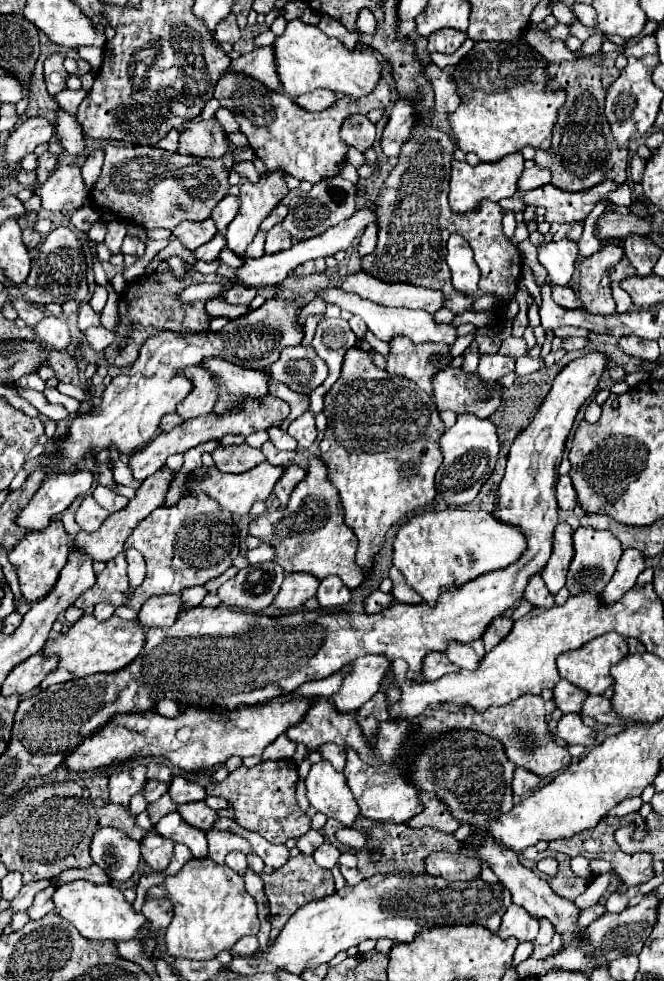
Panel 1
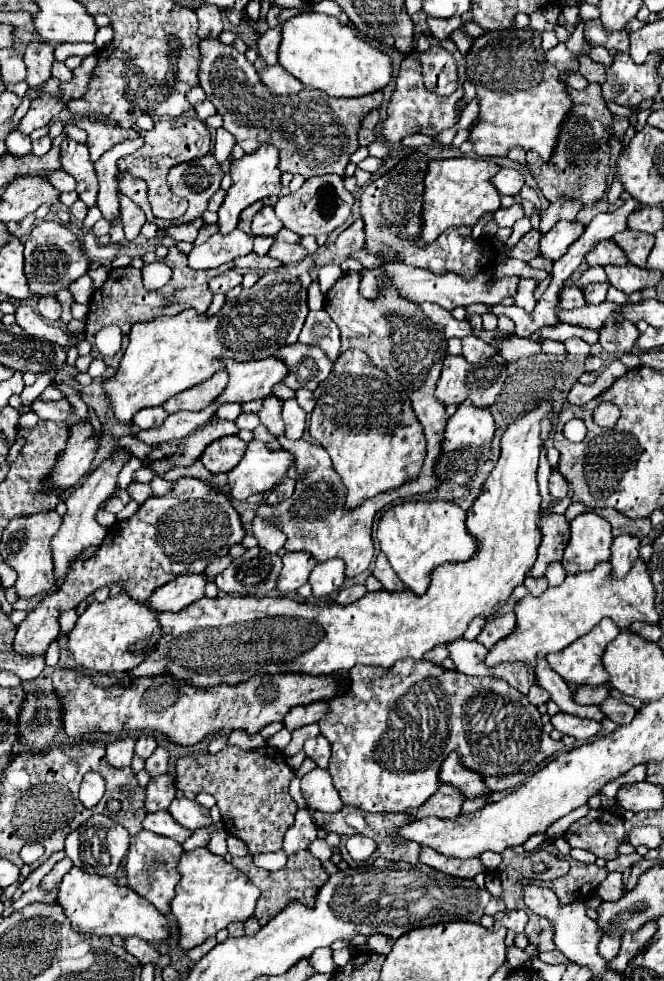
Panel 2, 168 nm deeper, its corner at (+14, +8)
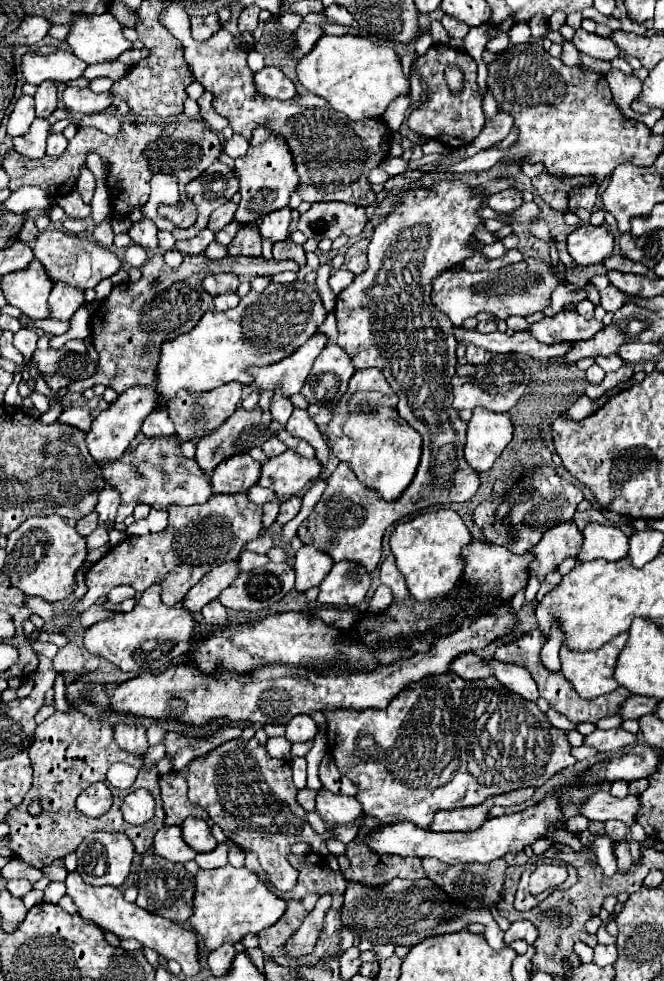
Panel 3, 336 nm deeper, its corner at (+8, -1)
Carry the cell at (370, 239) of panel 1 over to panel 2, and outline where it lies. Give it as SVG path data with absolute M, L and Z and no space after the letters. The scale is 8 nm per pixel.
M358 218L352 226L348 226L344 232L336 238L336 254L338 256L350 256L352 252L358 252L364 248L364 222Z

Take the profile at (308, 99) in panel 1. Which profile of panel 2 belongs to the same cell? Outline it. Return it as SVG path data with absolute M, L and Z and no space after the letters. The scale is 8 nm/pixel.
M278 64L264 66L260 70L260 78L274 94L292 94L292 92L300 92L304 88L302 82L298 82L294 76L286 74L286 70L282 70L282 66L278 66Z

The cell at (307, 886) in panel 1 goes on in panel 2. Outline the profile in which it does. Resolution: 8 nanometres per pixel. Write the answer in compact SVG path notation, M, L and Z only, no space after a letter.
M300 850L296 854L292 854L286 862L286 866L282 870L276 870L276 872L268 872L268 870L260 870L252 864L252 856L242 856L242 858L232 858L232 864L250 878L250 882L254 886L260 888L260 898L258 898L258 904L256 904L256 910L254 910L254 916L258 918L260 926L264 926L270 916L278 914L278 910L282 910L290 900L300 900L300 902L306 902L312 900L312 894L310 890L314 890L314 894L318 892L318 888L328 880L328 874L322 870L322 862L318 858L314 858L308 850Z

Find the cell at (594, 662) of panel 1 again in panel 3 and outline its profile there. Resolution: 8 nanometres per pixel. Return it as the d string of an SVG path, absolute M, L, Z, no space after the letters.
M622 633L598 651L576 651L566 645L560 647L562 673L574 685L578 695L584 699L600 697L620 687L614 679L614 667L626 641L628 633Z

